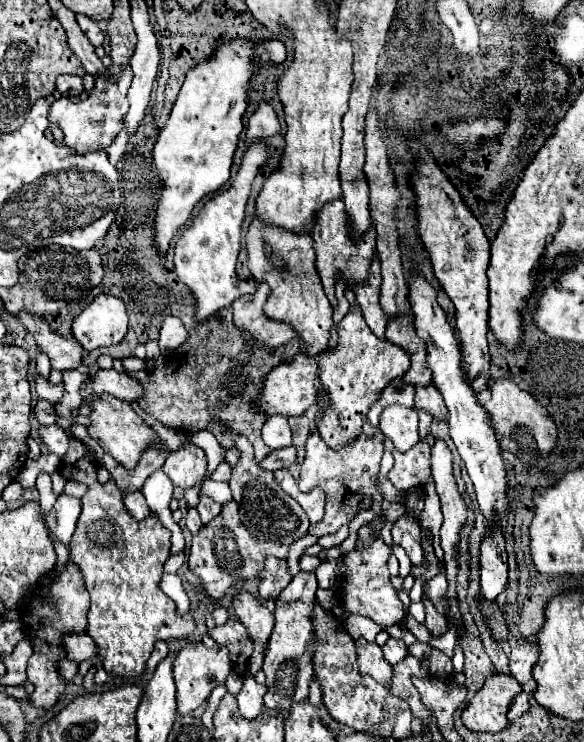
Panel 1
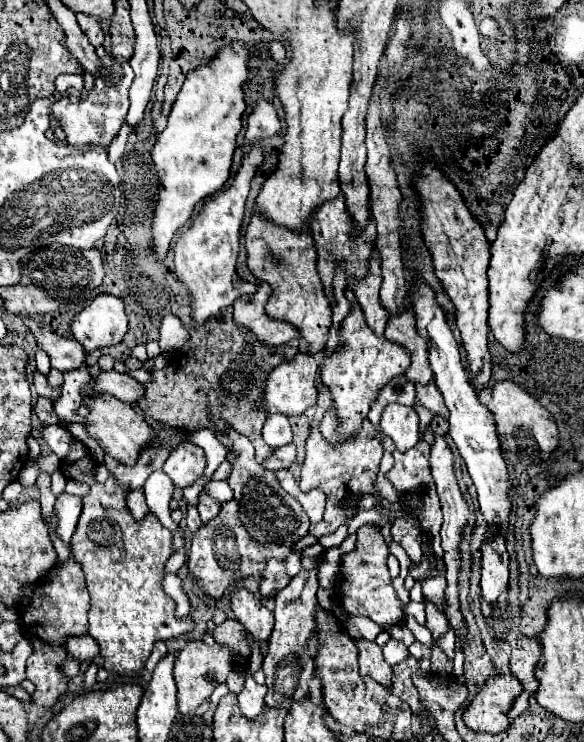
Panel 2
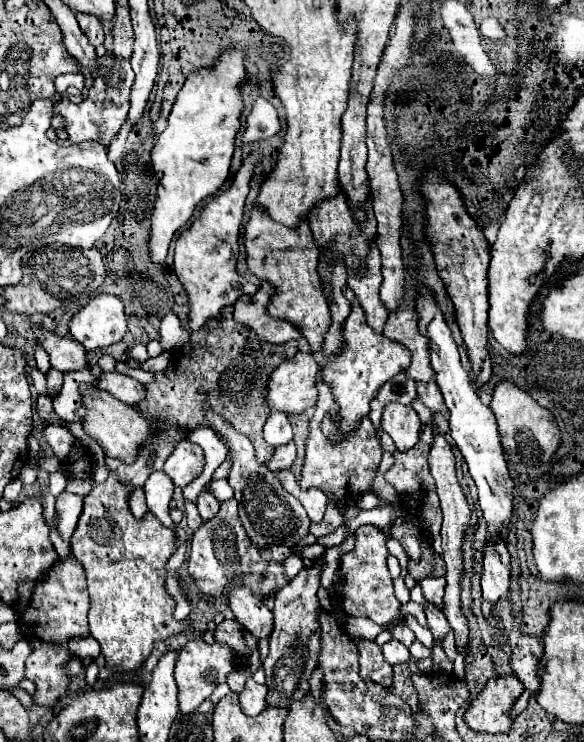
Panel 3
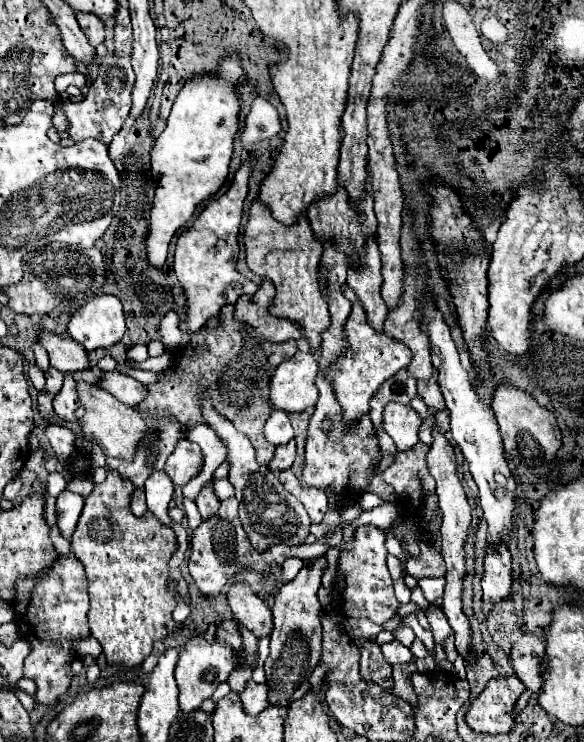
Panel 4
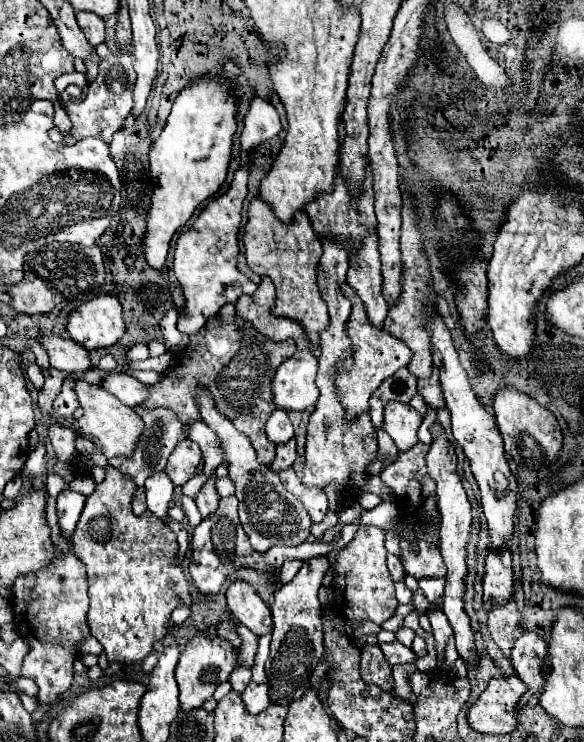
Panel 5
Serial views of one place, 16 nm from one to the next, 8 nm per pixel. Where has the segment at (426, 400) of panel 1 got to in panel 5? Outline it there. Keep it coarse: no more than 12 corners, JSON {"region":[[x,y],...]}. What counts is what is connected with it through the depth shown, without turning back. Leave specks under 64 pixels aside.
{"region":[[438,368],[418,380],[420,396],[434,410],[444,408]]}

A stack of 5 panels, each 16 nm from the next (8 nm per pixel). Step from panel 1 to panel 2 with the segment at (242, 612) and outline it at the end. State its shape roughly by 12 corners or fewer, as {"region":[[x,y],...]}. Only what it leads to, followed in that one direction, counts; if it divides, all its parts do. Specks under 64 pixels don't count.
{"region":[[246,588],[232,594],[232,610],[254,638],[250,672],[262,666],[260,644],[274,628],[272,612]]}

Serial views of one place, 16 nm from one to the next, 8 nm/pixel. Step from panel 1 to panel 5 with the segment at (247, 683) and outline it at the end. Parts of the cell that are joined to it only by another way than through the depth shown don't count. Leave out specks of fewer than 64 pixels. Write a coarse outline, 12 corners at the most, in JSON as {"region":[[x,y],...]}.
{"region":[[250,682],[240,694],[246,710],[258,714],[270,706],[268,684]]}

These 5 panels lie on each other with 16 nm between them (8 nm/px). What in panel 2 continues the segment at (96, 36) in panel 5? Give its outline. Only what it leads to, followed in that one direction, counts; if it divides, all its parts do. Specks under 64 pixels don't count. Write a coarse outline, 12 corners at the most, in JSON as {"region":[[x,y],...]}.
{"region":[[76,14],[82,32],[92,46],[104,42],[96,18]]}

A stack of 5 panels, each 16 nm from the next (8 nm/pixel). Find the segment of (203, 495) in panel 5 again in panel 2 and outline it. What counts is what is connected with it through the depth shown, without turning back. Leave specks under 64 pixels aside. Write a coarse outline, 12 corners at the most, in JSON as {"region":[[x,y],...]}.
{"region":[[200,494],[198,512],[202,522],[216,518],[220,512],[220,504]]}

